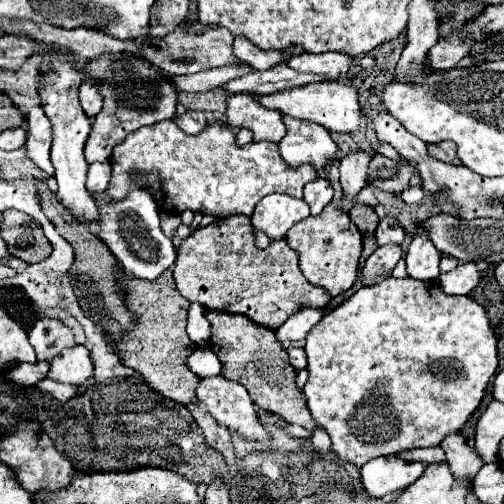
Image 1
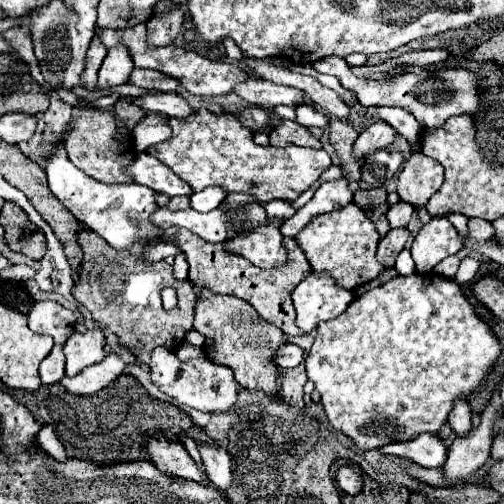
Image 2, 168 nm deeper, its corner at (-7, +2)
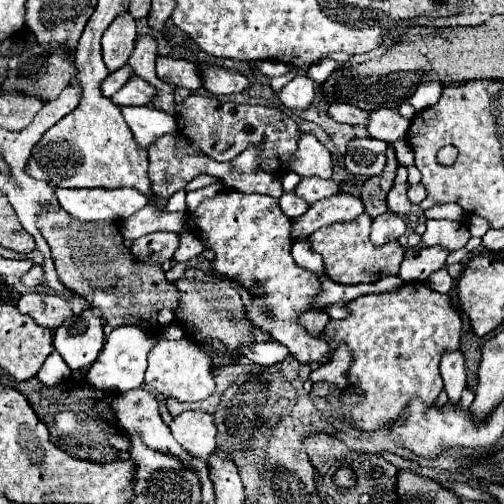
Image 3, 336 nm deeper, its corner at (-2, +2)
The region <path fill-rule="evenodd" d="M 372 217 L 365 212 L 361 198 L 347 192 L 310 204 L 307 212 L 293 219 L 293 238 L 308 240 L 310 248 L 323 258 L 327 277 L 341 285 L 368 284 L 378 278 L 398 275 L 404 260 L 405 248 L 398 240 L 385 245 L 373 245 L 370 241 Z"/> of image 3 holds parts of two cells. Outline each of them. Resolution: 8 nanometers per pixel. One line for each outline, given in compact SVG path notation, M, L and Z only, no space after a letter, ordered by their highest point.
M347 192L328 197L310 204L307 212L293 219L293 238L297 241L307 240L318 229L333 224L349 224L365 212L361 198Z
M366 212L349 224L333 224L318 229L308 237L310 248L323 258L327 277L341 285L368 284L378 281L378 278L398 275L404 260L405 248L398 240L386 242L385 245L373 245L370 241L372 217Z

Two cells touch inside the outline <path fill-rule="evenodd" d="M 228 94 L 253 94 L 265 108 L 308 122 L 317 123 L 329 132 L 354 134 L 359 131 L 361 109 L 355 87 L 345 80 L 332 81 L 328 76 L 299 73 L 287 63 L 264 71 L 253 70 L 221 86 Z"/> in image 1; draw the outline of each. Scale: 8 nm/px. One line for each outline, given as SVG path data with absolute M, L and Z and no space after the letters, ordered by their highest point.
M287 63L264 71L253 70L229 83L221 86L228 94L249 93L257 95L271 95L283 90L314 84L314 82L330 82L328 76L299 73L291 69Z
M345 80L330 82L314 82L314 84L294 87L271 95L253 94L265 108L275 110L282 115L288 115L308 122L317 123L329 132L354 134L359 131L361 123L361 109L358 103L358 94L355 87Z

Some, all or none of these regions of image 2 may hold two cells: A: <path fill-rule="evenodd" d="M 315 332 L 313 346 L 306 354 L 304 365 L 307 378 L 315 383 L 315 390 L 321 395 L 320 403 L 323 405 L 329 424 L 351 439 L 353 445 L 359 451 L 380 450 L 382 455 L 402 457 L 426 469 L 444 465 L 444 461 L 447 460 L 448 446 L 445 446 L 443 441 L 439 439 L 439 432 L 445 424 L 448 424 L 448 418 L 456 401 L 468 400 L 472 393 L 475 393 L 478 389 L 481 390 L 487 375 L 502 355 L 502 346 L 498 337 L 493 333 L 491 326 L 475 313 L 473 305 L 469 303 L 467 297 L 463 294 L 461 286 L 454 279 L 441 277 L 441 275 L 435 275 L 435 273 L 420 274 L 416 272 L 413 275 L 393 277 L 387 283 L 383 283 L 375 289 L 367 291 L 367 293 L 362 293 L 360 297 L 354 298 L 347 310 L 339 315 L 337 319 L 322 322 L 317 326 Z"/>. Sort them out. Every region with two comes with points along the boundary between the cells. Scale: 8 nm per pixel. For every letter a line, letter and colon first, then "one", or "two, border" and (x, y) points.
A: two, border (437, 436), (430, 433), (422, 433), (411, 440), (385, 444), (380, 450)

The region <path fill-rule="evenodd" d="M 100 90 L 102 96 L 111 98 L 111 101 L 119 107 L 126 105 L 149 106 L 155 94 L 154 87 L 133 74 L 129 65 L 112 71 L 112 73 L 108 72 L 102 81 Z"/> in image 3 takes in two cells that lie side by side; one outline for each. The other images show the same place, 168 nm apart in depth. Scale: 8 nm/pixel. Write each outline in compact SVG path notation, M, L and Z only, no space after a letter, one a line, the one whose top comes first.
M125 65L122 69L117 71L108 72L108 75L105 77L104 81L100 86L102 96L106 98L111 98L116 94L121 87L128 82L130 76L133 75L132 68L129 65Z
M133 74L128 79L128 82L111 97L111 101L119 105L119 107L126 105L149 106L150 102L153 101L154 94L154 87Z

